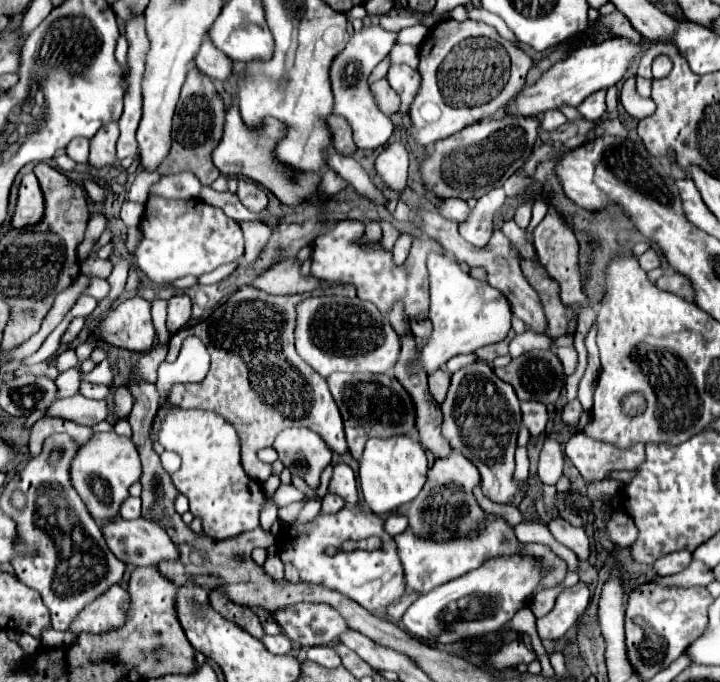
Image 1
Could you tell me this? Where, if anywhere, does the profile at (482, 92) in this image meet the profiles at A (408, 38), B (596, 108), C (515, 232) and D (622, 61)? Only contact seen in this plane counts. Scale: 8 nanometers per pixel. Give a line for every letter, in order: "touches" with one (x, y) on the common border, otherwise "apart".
A: touches (424, 38)
B: apart
C: apart
D: touches (512, 99)

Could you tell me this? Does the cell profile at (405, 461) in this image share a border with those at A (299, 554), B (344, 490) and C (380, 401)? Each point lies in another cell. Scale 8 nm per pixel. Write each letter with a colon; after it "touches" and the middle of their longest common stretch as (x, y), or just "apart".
A: touches (373, 511)
B: touches (357, 480)
C: touches (381, 438)

